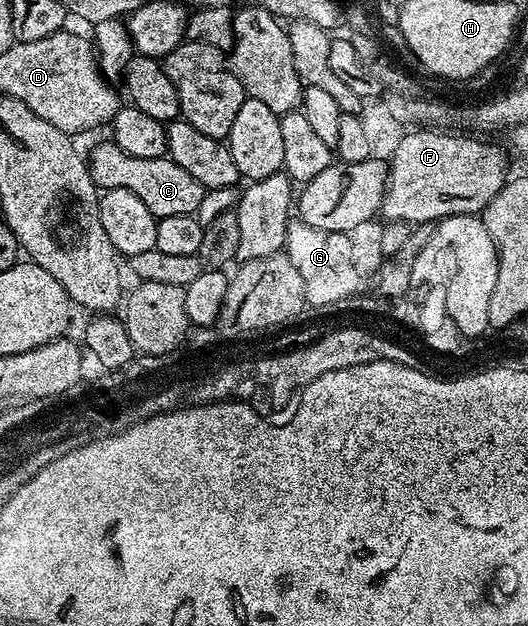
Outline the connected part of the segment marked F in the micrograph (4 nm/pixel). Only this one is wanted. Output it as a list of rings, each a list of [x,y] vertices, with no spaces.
[[[411,130],[398,143],[395,153],[389,159],[387,189],[383,195],[381,216],[387,222],[402,222],[419,225],[438,222],[447,216],[474,216],[482,213],[489,202],[502,190],[509,179],[507,173],[508,153],[474,140],[474,135],[450,136],[447,130]]]

